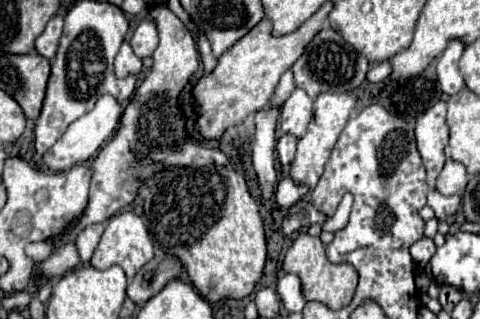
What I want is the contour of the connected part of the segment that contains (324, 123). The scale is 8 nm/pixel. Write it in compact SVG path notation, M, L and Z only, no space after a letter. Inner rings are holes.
M322 93L316 97L314 117L308 125L306 135L298 139L298 151L296 151L294 161L290 163L290 179L294 179L296 183L304 183L310 191L316 187L316 183L324 171L324 163L328 161L338 135L346 127L354 105L356 105L356 97L348 95L348 93Z

